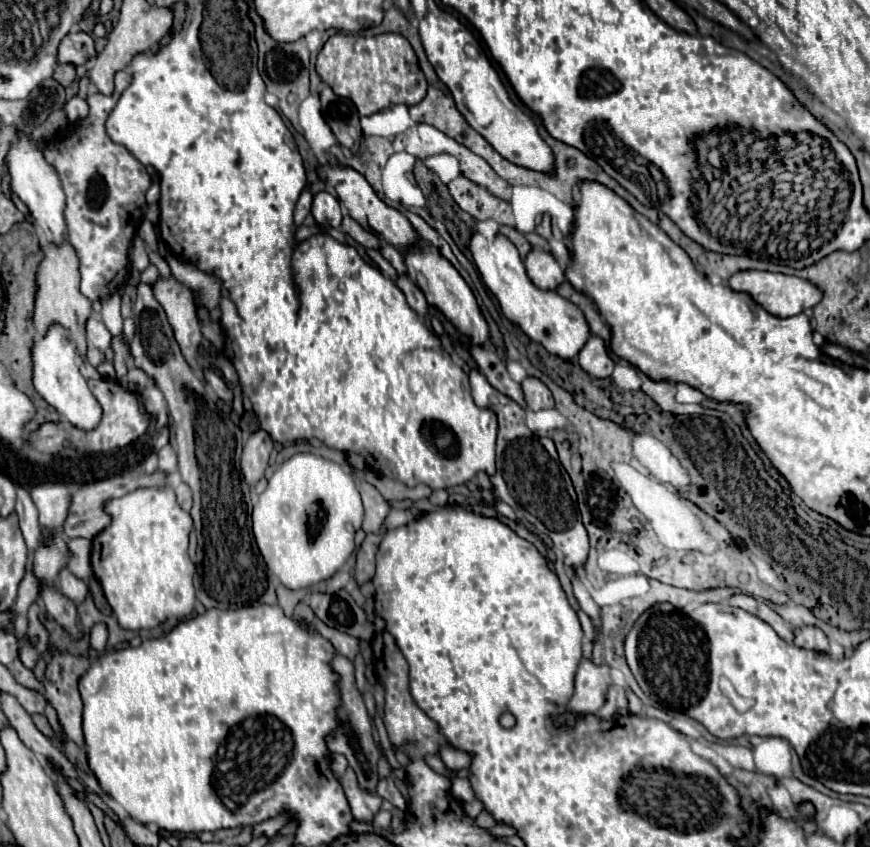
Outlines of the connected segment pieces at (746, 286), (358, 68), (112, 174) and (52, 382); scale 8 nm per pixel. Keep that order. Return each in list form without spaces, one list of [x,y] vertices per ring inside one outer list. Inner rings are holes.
[[[742,270],[736,272],[730,280],[728,280],[730,288],[736,292],[748,292],[754,302],[758,302],[764,310],[768,310],[774,316],[786,318],[786,316],[794,316],[800,314],[808,308],[814,308],[820,300],[822,300],[822,290],[818,286],[814,286],[812,282],[806,282],[798,276],[788,276],[788,274],[780,274],[780,272],[762,272],[762,270]]]
[[[334,34],[318,54],[316,72],[334,94],[350,98],[360,116],[370,116],[392,104],[418,104],[426,96],[426,78],[418,66],[410,42],[400,34],[354,36]]]
[[[126,70],[118,72],[114,94],[89,97],[88,118],[84,118],[78,126],[74,126],[74,130],[66,138],[48,144],[48,148],[44,150],[46,160],[58,170],[60,180],[62,180],[62,188],[66,194],[66,214],[64,216],[66,216],[66,224],[68,224],[68,240],[80,258],[80,274],[82,274],[80,290],[88,300],[102,300],[108,294],[120,290],[120,286],[126,282],[128,270],[130,270],[128,248],[130,248],[132,238],[136,236],[140,212],[146,206],[144,194],[146,194],[148,186],[152,184],[146,168],[124,146],[112,142],[110,136],[106,134],[106,120],[108,120],[112,108],[116,106],[120,94],[126,90],[126,86],[130,86],[130,82],[132,82],[130,72],[126,72]]]
[[[52,324],[50,330],[42,338],[34,340],[32,362],[34,362],[34,386],[38,394],[50,406],[54,406],[60,412],[60,416],[66,418],[70,424],[82,430],[96,428],[102,418],[102,408],[98,400],[94,398],[94,394],[90,392],[86,378],[78,370],[80,356],[76,354],[76,346],[68,338],[68,330],[58,324]]]

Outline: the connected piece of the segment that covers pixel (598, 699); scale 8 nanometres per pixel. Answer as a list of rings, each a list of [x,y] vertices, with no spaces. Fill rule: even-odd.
[[[582,660],[576,672],[578,684],[574,686],[574,694],[568,702],[570,712],[578,714],[594,714],[606,700],[608,688],[614,684],[608,664],[594,664],[592,660]]]

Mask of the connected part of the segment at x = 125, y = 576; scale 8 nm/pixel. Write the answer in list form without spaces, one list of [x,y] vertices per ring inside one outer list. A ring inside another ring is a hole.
[[[172,486],[138,488],[122,498],[108,500],[104,510],[110,516],[110,526],[106,526],[106,530],[102,530],[92,540],[92,566],[104,596],[118,618],[118,624],[128,630],[140,630],[156,628],[168,618],[188,616],[196,600],[192,586],[194,562],[188,556],[188,534],[192,530],[192,518],[178,506]]]

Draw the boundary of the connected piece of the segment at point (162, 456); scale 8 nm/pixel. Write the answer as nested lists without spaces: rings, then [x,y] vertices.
[[[168,444],[168,446],[164,446],[160,452],[158,452],[158,460],[160,460],[160,470],[164,472],[164,474],[172,474],[172,472],[176,472],[178,470],[178,458],[176,458],[176,452],[174,452],[174,448]]]

